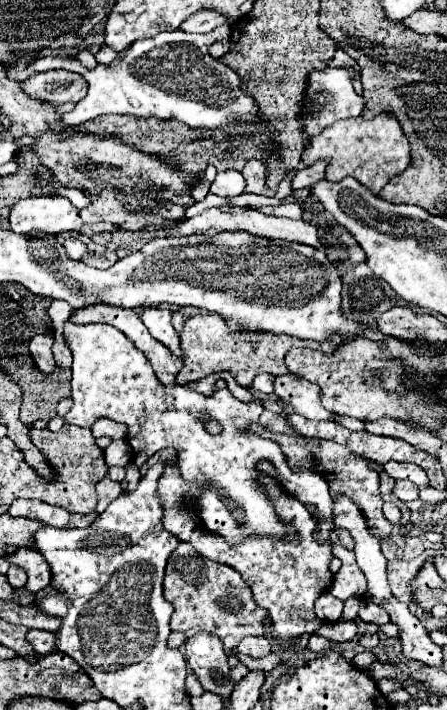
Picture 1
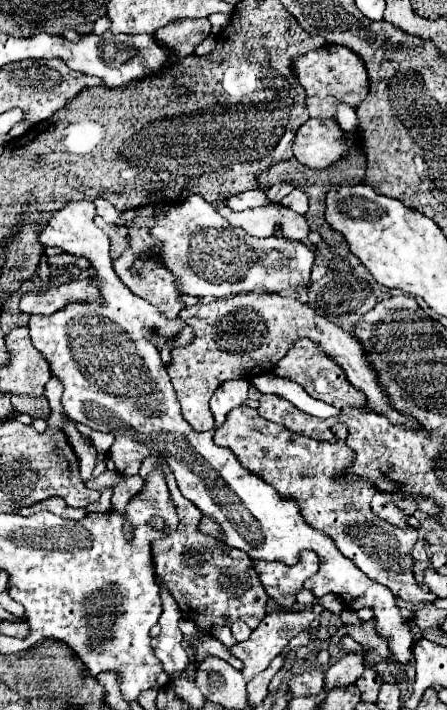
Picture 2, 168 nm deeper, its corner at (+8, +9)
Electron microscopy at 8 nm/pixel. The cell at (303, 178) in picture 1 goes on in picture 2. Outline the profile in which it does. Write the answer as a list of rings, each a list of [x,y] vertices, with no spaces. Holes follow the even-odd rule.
[[[275,184],[275,186],[271,186],[269,190],[267,190],[267,200],[271,202],[271,204],[281,204],[281,200],[289,194],[293,190],[293,186],[291,184]]]

